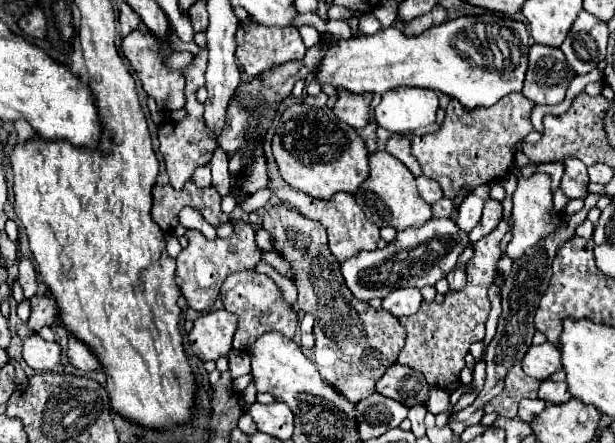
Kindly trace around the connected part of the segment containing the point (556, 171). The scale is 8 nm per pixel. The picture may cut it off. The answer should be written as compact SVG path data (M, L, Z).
M550 162L550 164L540 164L538 170L544 170L546 174L550 174L552 193L558 190L560 178L562 178L562 174L564 174L564 166L558 164L558 162Z

